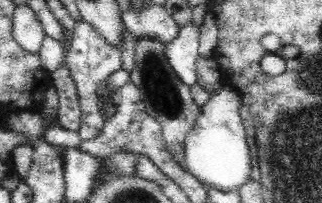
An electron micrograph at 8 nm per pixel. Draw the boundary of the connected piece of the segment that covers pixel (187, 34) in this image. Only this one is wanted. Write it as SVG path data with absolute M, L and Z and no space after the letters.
M186 23L172 42L164 43L166 58L183 84L192 87L197 82L196 57L199 55L200 26Z

